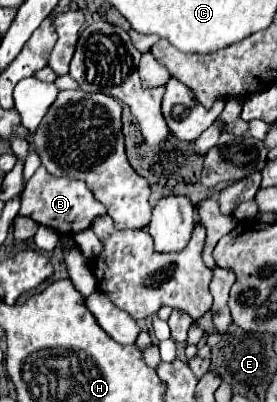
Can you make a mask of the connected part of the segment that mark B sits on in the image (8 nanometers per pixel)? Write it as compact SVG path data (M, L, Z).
M40 166L34 172L32 182L28 182L22 192L20 214L32 218L36 224L50 226L56 232L62 232L64 236L72 236L74 232L88 228L96 216L106 214L106 208L92 196L92 192L88 190L88 186L84 182L48 176L46 168Z

